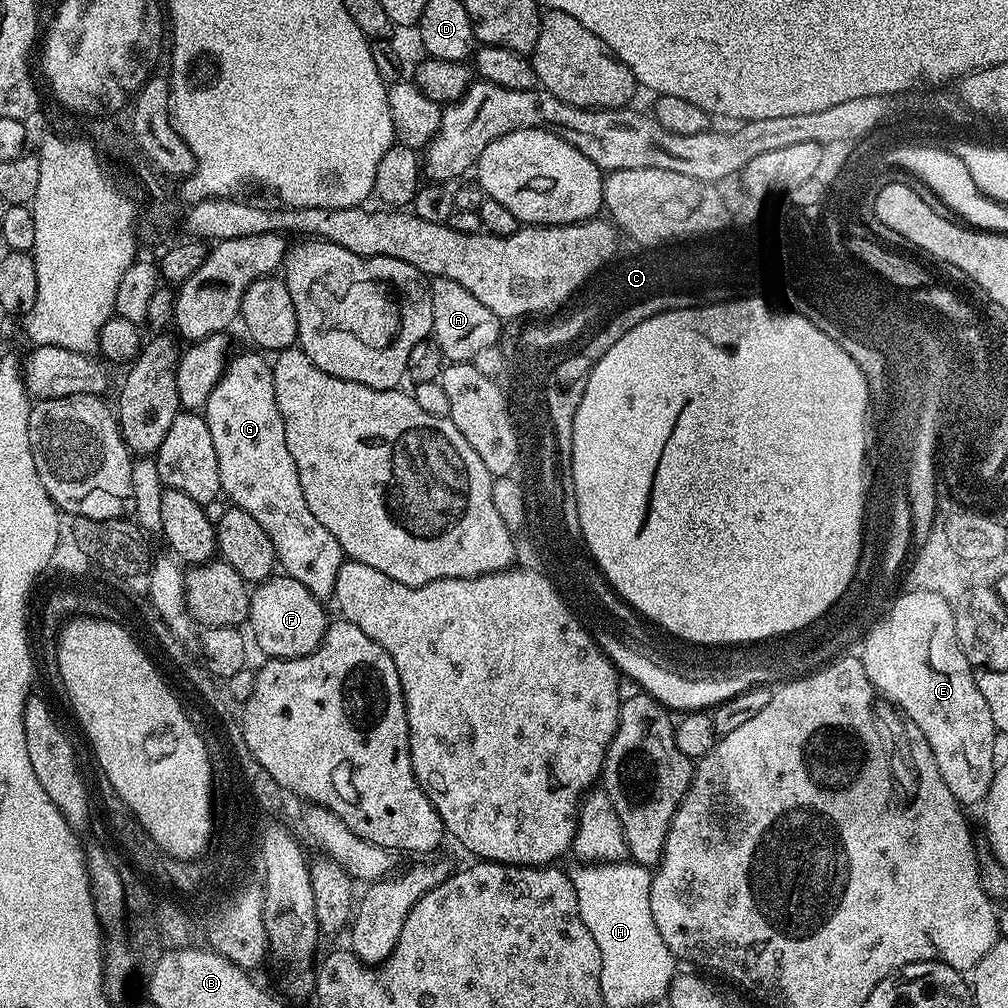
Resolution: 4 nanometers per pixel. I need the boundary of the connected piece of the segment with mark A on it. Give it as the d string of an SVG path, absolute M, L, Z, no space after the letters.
M445 276L435 277L430 284L432 290L432 336L438 342L445 361L471 362L478 350L497 343L502 331L502 321L482 306L470 290L458 286L458 282L450 282Z

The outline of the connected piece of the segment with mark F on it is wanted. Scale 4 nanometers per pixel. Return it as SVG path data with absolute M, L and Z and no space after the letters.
M273 574L251 589L246 624L252 627L252 636L265 657L293 660L310 654L322 642L330 623L324 607L317 596L302 586L302 582L294 582L294 578L283 574Z

